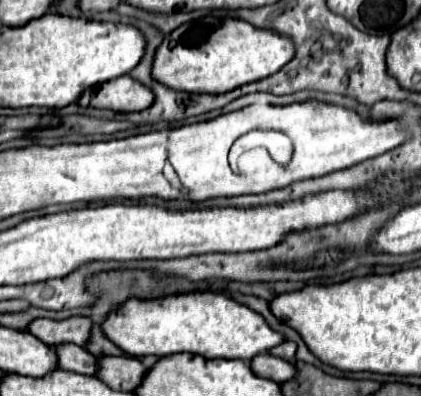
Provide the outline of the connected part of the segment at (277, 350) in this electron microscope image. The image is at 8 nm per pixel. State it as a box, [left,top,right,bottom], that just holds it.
[268,341,296,361]

